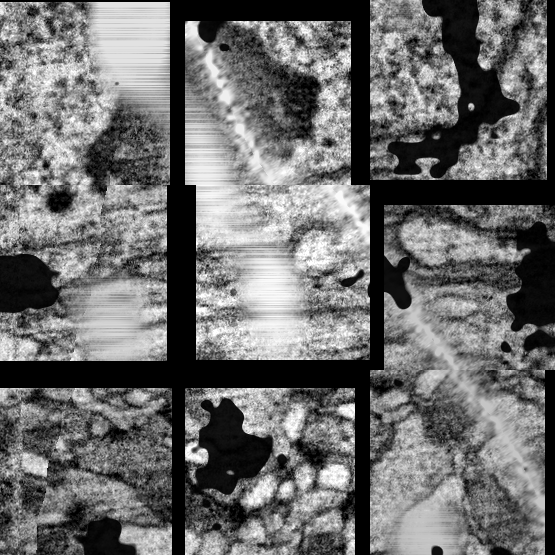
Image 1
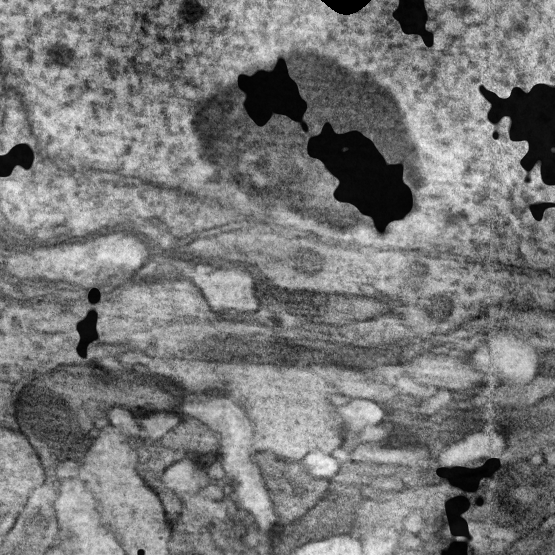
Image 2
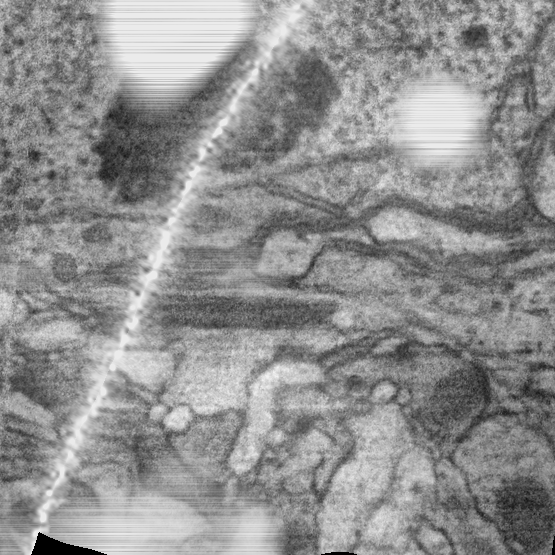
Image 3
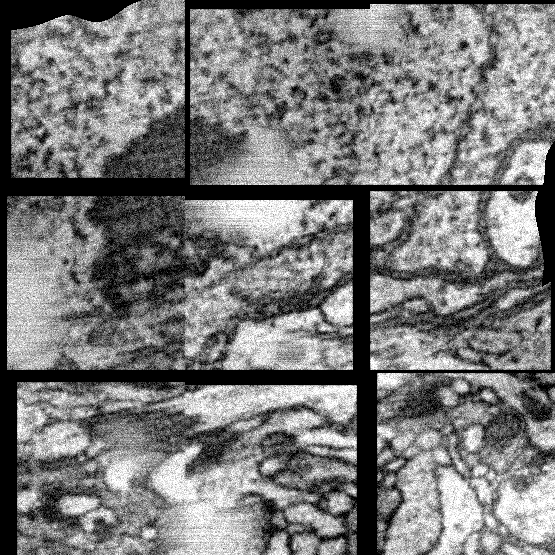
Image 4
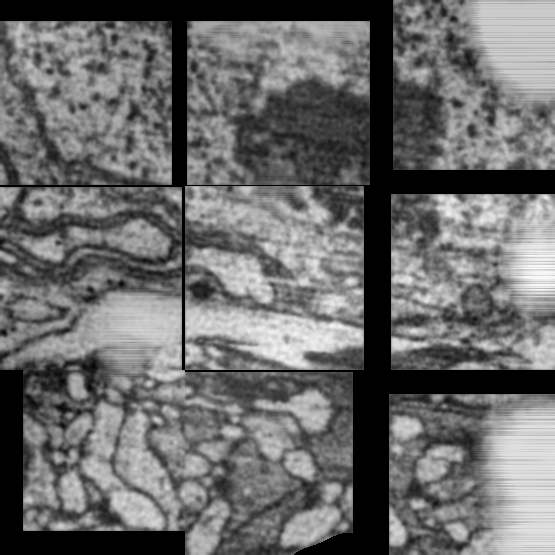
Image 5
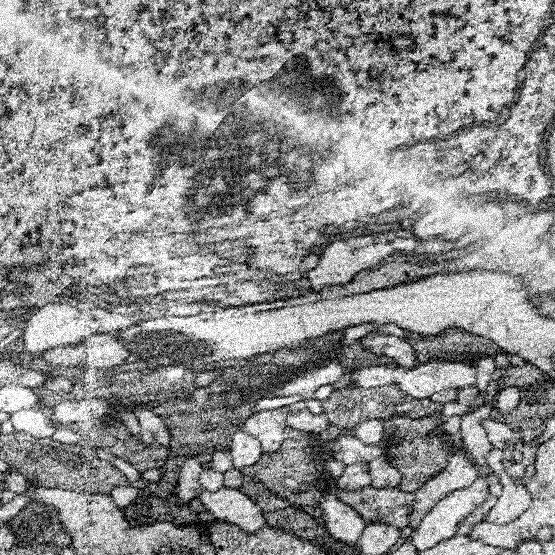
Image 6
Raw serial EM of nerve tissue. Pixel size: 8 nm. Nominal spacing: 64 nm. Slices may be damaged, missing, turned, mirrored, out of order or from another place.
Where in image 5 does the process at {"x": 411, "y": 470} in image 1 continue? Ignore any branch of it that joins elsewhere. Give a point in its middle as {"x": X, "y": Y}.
{"x": 133, "y": 461}

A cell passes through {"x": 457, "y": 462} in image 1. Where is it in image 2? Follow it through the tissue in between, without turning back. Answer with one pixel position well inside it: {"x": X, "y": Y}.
{"x": 67, "y": 469}

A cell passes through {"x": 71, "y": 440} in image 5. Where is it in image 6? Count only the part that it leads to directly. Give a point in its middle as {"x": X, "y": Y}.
{"x": 499, "y": 434}

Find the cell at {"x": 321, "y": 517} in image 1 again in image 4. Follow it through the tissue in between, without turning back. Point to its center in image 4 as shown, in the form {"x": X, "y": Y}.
{"x": 335, "y": 547}

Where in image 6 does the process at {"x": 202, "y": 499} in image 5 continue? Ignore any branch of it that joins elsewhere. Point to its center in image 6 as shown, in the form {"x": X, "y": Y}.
{"x": 355, "y": 475}

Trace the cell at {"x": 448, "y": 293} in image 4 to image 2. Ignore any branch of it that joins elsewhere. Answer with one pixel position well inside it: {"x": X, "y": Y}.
{"x": 91, "y": 264}

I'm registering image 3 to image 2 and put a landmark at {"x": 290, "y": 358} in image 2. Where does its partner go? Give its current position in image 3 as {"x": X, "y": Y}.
{"x": 219, "y": 318}

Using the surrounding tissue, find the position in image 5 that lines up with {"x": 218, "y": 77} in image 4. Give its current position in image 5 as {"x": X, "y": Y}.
{"x": 292, "y": 35}

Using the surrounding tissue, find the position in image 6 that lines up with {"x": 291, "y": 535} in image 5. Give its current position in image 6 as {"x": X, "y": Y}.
{"x": 255, "y": 524}

